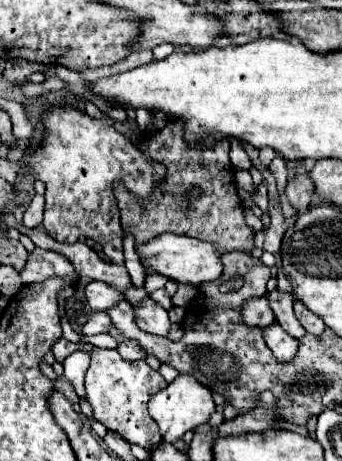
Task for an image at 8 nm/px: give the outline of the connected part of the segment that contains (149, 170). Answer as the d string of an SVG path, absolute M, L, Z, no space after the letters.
M51 108L45 114L45 128L47 136L43 146L31 156L29 170L47 186L43 216L47 234L57 242L71 242L83 236L91 238L101 244L113 264L124 264L124 235L119 224L113 182L125 182L125 188L131 194L147 200L151 192L163 184L167 168L133 146L129 138L113 126L103 120L93 120L75 108Z

